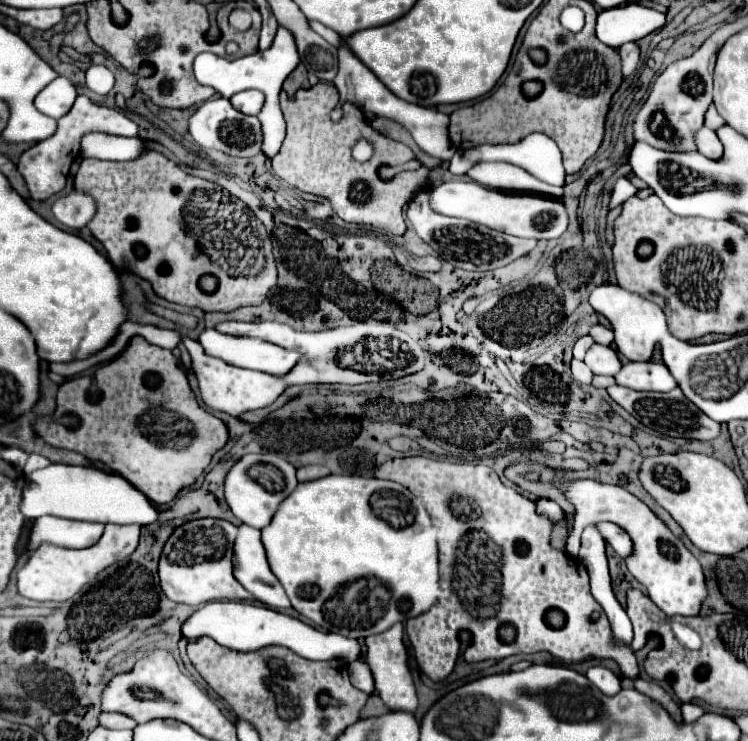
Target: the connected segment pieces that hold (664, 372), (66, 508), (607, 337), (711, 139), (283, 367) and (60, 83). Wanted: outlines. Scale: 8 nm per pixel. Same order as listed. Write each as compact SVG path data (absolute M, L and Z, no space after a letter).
M626 363L616 375L616 383L634 391L672 391L676 387L664 363Z
M58 463L28 475L28 485L24 487L20 509L28 519L54 515L64 519L118 525L150 525L156 523L160 515L152 501L118 473L106 473L96 467L74 467Z
M594 325L594 327L590 329L590 337L594 337L594 341L596 341L596 343L602 343L602 345L612 345L612 341L614 341L612 329L608 329L608 327L604 327L604 325Z
M702 127L696 133L696 145L698 145L698 151L702 155L706 155L708 159L720 159L724 153L724 147L722 147L718 135L714 131L710 131L708 127Z
M204 329L198 337L200 345L204 347L204 351L212 357L220 357L230 365L236 367L244 367L244 369L254 369L254 371L264 371L270 375L286 375L290 373L290 369L302 359L302 353L298 349L282 349L276 347L272 343L264 343L260 339L248 339L248 337L232 337L232 335L224 335L216 329Z
M56 77L36 97L36 109L44 115L60 119L66 115L76 101L76 87L66 77Z

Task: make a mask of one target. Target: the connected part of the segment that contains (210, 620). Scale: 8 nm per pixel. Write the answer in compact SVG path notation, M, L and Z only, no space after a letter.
M212 601L200 607L184 625L182 625L182 635L188 641L194 641L198 637L212 637L216 643L234 649L234 651L256 651L268 645L282 645L294 651L296 655L304 659L314 659L314 661L328 661L331 659L341 659L346 663L356 661L360 655L360 643L356 639L348 639L344 635L336 633L322 633L300 619L292 619L290 615L256 607L252 603L236 603L236 601Z

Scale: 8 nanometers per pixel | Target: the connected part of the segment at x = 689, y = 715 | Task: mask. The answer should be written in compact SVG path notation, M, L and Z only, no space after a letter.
M682 703L682 719L686 723L693 723L702 717L706 711L700 707L700 705L694 705L694 703Z

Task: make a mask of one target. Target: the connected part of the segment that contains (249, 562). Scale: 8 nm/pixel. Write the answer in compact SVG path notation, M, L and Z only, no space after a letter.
M240 525L234 543L234 575L262 603L282 609L290 607L284 587L268 565L260 531L250 525Z

